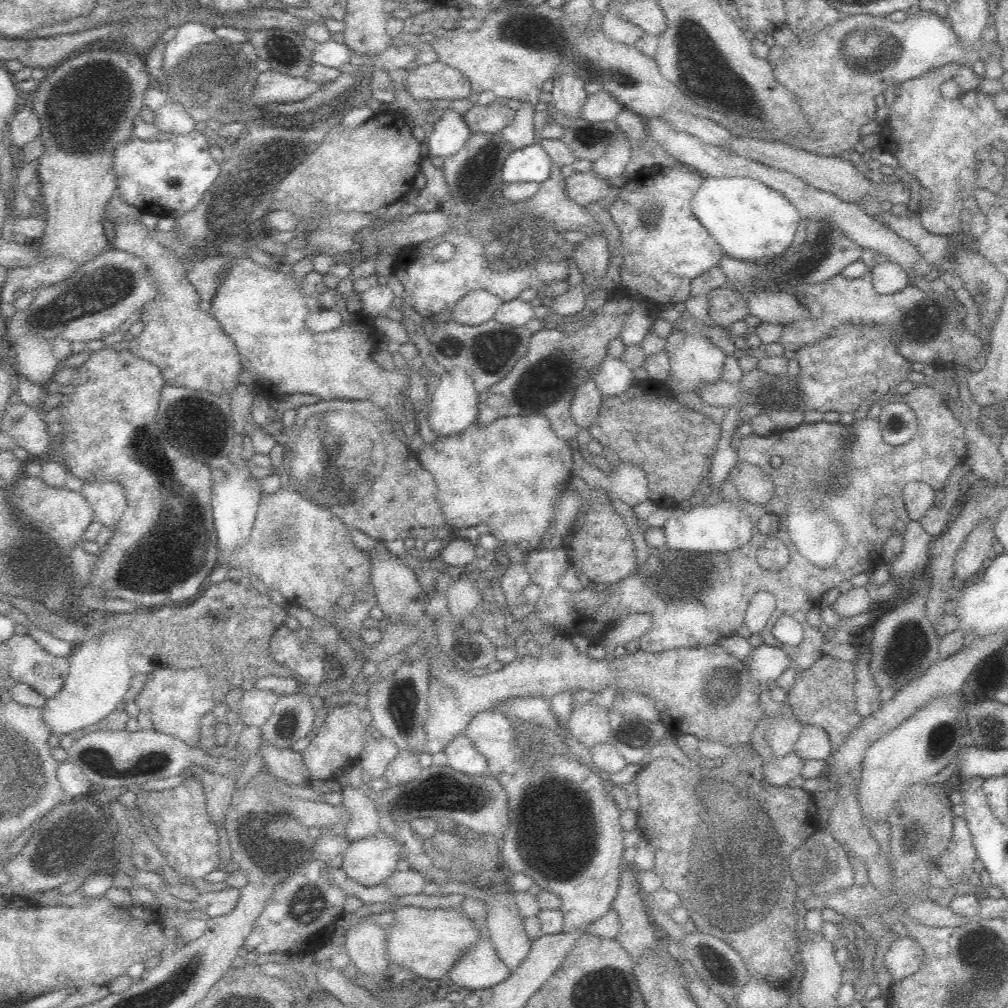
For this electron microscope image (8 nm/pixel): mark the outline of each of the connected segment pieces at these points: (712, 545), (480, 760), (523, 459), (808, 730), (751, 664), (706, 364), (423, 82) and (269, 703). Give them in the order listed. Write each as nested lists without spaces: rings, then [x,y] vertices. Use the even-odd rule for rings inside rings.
[[[714,498],[695,506],[678,506],[665,522],[665,543],[668,549],[683,552],[724,552],[728,553],[744,546],[752,536],[752,519],[732,502]]]
[[[458,734],[450,744],[444,748],[447,755],[447,765],[462,774],[476,776],[486,774],[486,758],[476,749],[474,742],[464,734]]]
[[[544,414],[513,415],[498,418],[486,426],[475,422],[462,433],[436,438],[433,443],[426,444],[418,453],[418,460],[436,481],[438,504],[453,534],[462,527],[486,524],[503,553],[508,554],[516,546],[530,554],[540,547],[543,535],[555,516],[556,500],[572,480],[573,449],[558,437],[554,427]]]
[[[801,725],[799,740],[793,746],[795,754],[804,761],[826,761],[833,754],[829,735],[820,726]]]
[[[762,643],[753,648],[744,662],[752,680],[769,684],[790,666],[790,657],[784,649]]]
[[[675,328],[666,339],[665,350],[669,354],[669,377],[664,386],[674,392],[691,392],[698,398],[697,391],[704,386],[721,378],[723,364],[727,357],[724,352],[704,336],[686,335]]]
[[[438,60],[409,70],[404,90],[416,100],[442,100],[451,102],[471,98],[471,83],[458,69]]]
[[[249,689],[243,690],[239,700],[239,720],[242,726],[261,727],[272,714],[278,694],[269,690]]]

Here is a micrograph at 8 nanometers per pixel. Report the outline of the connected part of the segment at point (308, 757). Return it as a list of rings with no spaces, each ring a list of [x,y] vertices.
[[[354,702],[337,704],[334,709],[324,711],[303,754],[304,765],[308,768],[311,781],[344,781],[341,773],[358,764],[366,729],[358,717],[360,711],[361,709]]]

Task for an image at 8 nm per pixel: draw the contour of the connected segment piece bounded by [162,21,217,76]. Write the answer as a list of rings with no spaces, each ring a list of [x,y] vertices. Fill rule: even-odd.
[[[192,21],[178,26],[176,35],[165,43],[163,71],[168,76],[168,72],[176,66],[180,58],[190,56],[198,46],[210,44],[216,39],[214,28],[205,24]]]

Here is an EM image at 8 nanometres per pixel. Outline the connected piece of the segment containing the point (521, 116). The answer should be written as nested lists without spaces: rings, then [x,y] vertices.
[[[521,101],[514,120],[501,130],[502,139],[510,143],[512,150],[531,145],[538,140],[534,133],[534,113],[534,105]]]

